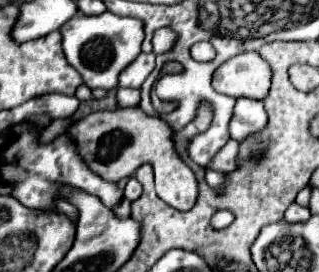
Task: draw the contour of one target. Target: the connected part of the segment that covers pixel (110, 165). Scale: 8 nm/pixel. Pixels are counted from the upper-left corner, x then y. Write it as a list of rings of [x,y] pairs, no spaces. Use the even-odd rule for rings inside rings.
[[[139,107],[133,109],[115,109],[115,111],[95,111],[75,123],[65,131],[77,145],[77,151],[85,165],[103,177],[105,181],[119,181],[135,173],[143,163],[151,163],[154,170],[155,190],[159,198],[167,205],[189,211],[195,205],[197,181],[193,171],[181,163],[173,149],[171,129],[157,121],[157,117],[147,117]]]

